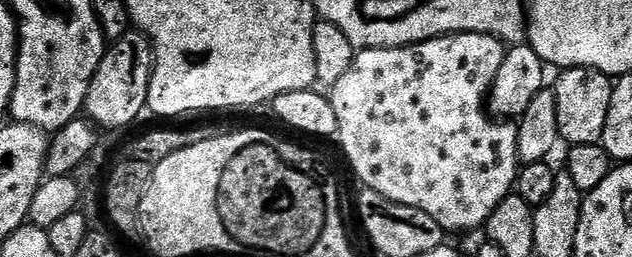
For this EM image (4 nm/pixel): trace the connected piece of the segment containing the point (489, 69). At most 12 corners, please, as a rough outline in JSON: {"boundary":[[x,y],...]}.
{"boundary":[[506,42],[363,49],[328,90],[365,189],[480,230],[514,192]]}

